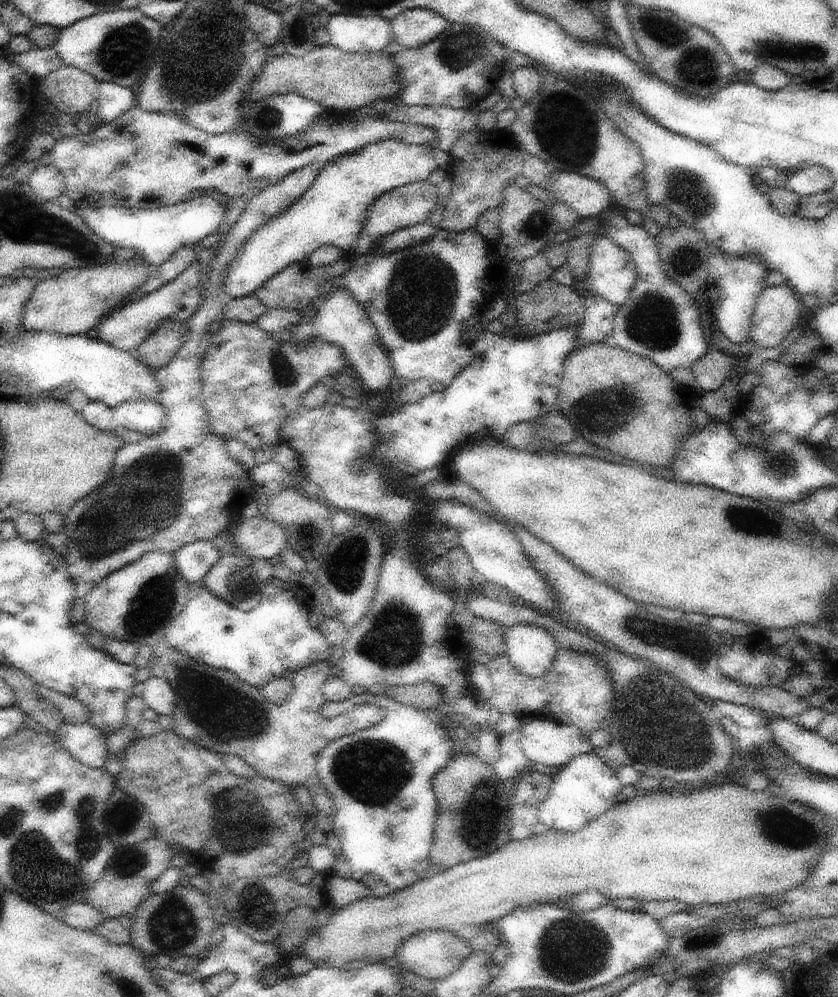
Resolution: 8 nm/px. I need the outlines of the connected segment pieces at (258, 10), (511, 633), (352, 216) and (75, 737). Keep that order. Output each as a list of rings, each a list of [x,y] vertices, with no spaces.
[[[248,2],[245,8],[250,28],[256,33],[260,42],[267,49],[272,49],[274,44],[280,41],[283,18],[272,10],[262,8],[260,4]]]
[[[534,624],[502,626],[508,658],[524,676],[542,678],[550,672],[556,660],[559,644],[546,630]]]
[[[400,139],[375,142],[338,156],[320,167],[314,184],[280,216],[268,220],[258,232],[244,242],[228,272],[224,272],[224,292],[228,298],[252,295],[261,284],[272,280],[284,268],[295,262],[306,261],[320,246],[336,246],[349,255],[356,250],[358,236],[364,232],[368,208],[386,192],[422,182],[436,170],[438,164],[432,148],[410,145]]]
[[[89,722],[81,725],[64,723],[62,730],[56,733],[60,744],[80,760],[92,768],[106,770],[108,762],[108,748],[106,747],[107,733],[99,728],[94,728]]]

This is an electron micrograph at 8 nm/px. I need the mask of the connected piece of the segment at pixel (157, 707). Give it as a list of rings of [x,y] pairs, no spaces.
[[[150,677],[143,682],[143,702],[147,708],[152,708],[158,714],[173,716],[176,710],[176,692],[168,679],[163,677]]]

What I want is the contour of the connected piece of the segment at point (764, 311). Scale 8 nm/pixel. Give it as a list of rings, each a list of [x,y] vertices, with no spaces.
[[[790,284],[768,286],[758,298],[752,315],[751,342],[766,348],[782,344],[788,334],[799,327],[802,305]]]

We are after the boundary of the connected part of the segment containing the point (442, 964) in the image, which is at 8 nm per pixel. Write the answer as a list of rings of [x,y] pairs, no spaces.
[[[442,930],[421,932],[415,934],[412,938],[408,938],[398,948],[396,957],[404,964],[404,968],[412,970],[418,976],[436,981],[452,976],[472,953],[474,953],[474,950],[472,950],[468,940],[458,937],[454,932]]]

